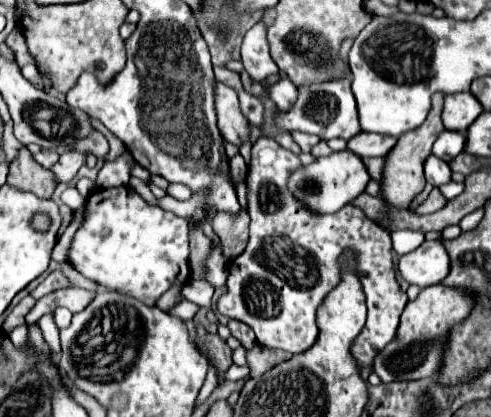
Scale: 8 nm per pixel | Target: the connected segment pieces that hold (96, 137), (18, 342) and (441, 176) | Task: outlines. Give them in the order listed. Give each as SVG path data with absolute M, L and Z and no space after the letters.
M92 132L92 136L88 136L88 140L80 140L74 144L74 150L80 152L92 152L96 158L104 160L108 154L108 140L100 134L100 132Z
M26 324L14 328L14 330L8 334L8 338L10 338L12 344L14 344L16 348L20 348L20 350L24 350L24 346L30 344L30 342L28 342L28 328L26 328Z
M430 154L424 162L424 176L426 176L426 182L430 182L432 186L442 186L442 184L448 184L450 182L450 166L448 162L440 160L438 156Z

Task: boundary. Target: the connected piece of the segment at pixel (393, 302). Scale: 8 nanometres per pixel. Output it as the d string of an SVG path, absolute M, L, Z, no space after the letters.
M258 138L254 144L252 144L252 162L250 162L250 172L248 172L248 214L250 214L250 240L248 240L248 246L246 250L236 256L234 260L230 260L228 264L228 280L226 280L226 292L218 298L216 302L216 308L222 316L230 318L230 320L238 320L238 322L244 322L246 326L250 326L256 334L256 340L258 344L266 346L266 348L272 348L272 350L286 350L290 354L300 354L300 352L306 352L318 338L318 324L316 324L316 310L318 306L324 302L324 298L328 296L328 292L340 282L340 256L350 250L354 254L354 262L356 262L356 276L362 278L362 290L364 290L364 296L366 296L366 304L368 304L368 320L366 320L366 328L360 332L360 336L356 336L354 344L352 344L352 358L356 360L358 368L364 370L364 368L372 368L372 362L376 358L376 354L396 338L396 330L398 330L398 322L400 322L400 314L408 302L406 298L406 292L400 288L398 280L396 280L396 270L394 270L394 262L392 262L392 240L390 240L390 232L386 228L382 228L380 224L376 224L374 220L370 220L360 208L352 206L352 204L346 204L344 208L340 208L340 212L334 212L334 214L316 214L312 212L310 208L306 208L300 200L296 200L288 188L286 188L286 182L290 178L290 174L294 170L298 170L302 164L300 164L300 158L288 150L284 150L280 144L276 144L272 138Z

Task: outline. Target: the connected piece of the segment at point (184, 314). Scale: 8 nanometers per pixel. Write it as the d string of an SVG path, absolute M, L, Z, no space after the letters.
M182 300L176 308L172 308L170 310L170 314L174 314L176 318L180 318L180 320L192 320L194 318L194 314L200 310L200 306L198 304L194 304L194 302L188 302L188 300Z

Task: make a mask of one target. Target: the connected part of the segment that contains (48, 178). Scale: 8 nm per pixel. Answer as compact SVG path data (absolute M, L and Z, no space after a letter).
M22 148L16 160L12 160L8 172L8 184L20 188L22 192L32 192L38 198L50 198L56 188L52 172L48 172L36 160L32 160L32 154L26 148Z

